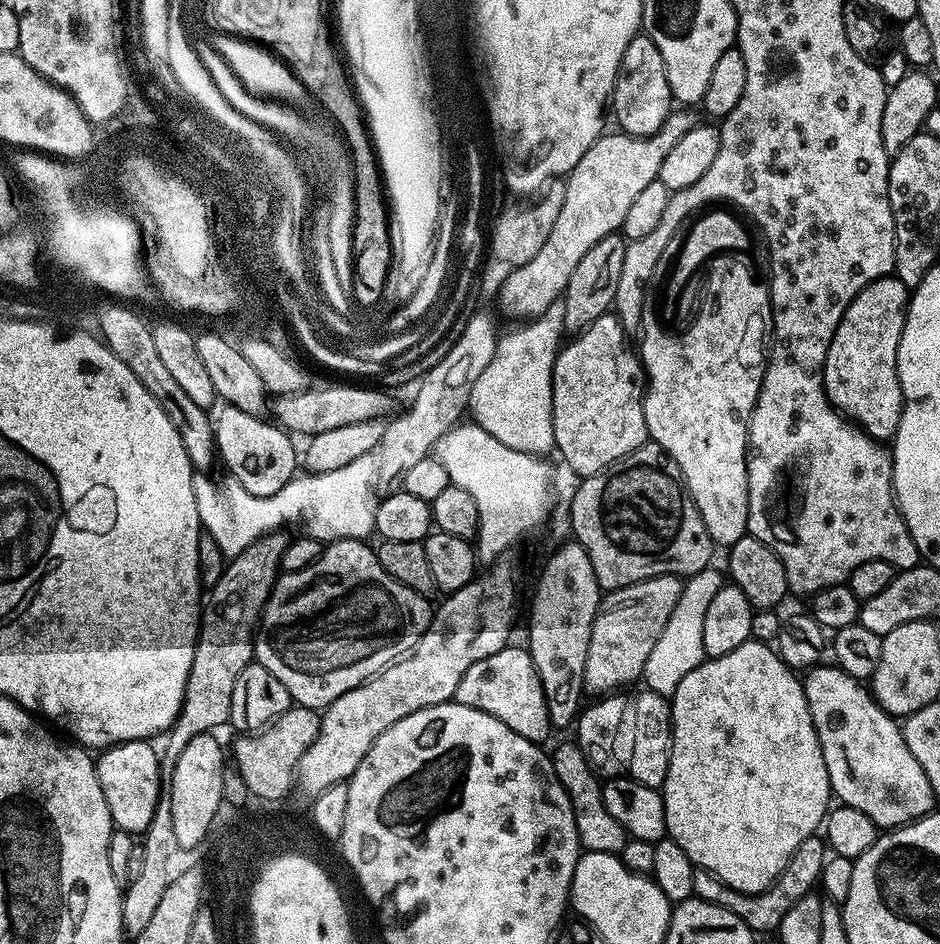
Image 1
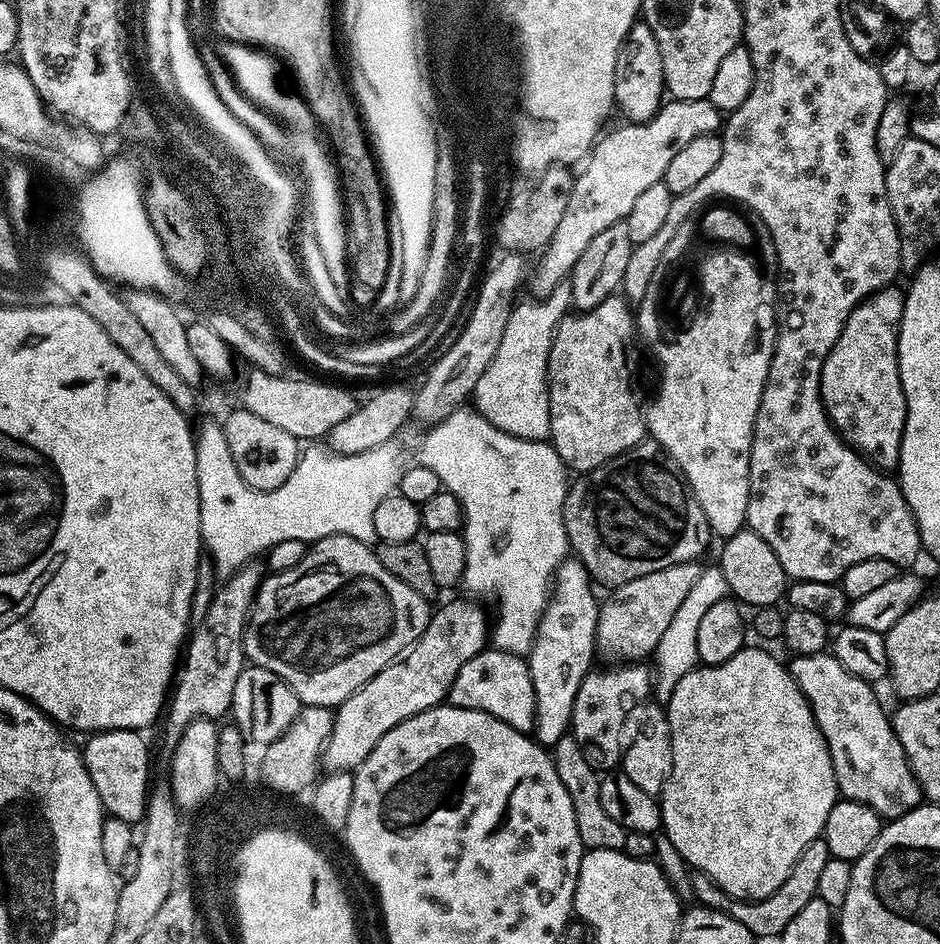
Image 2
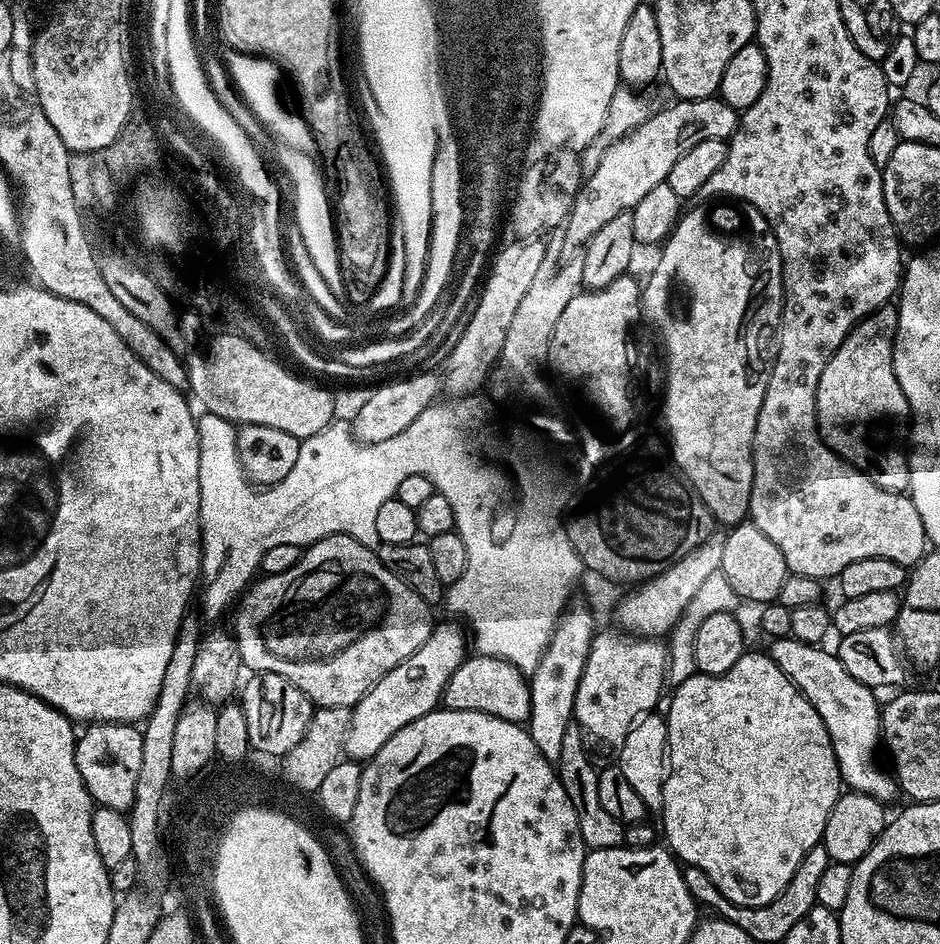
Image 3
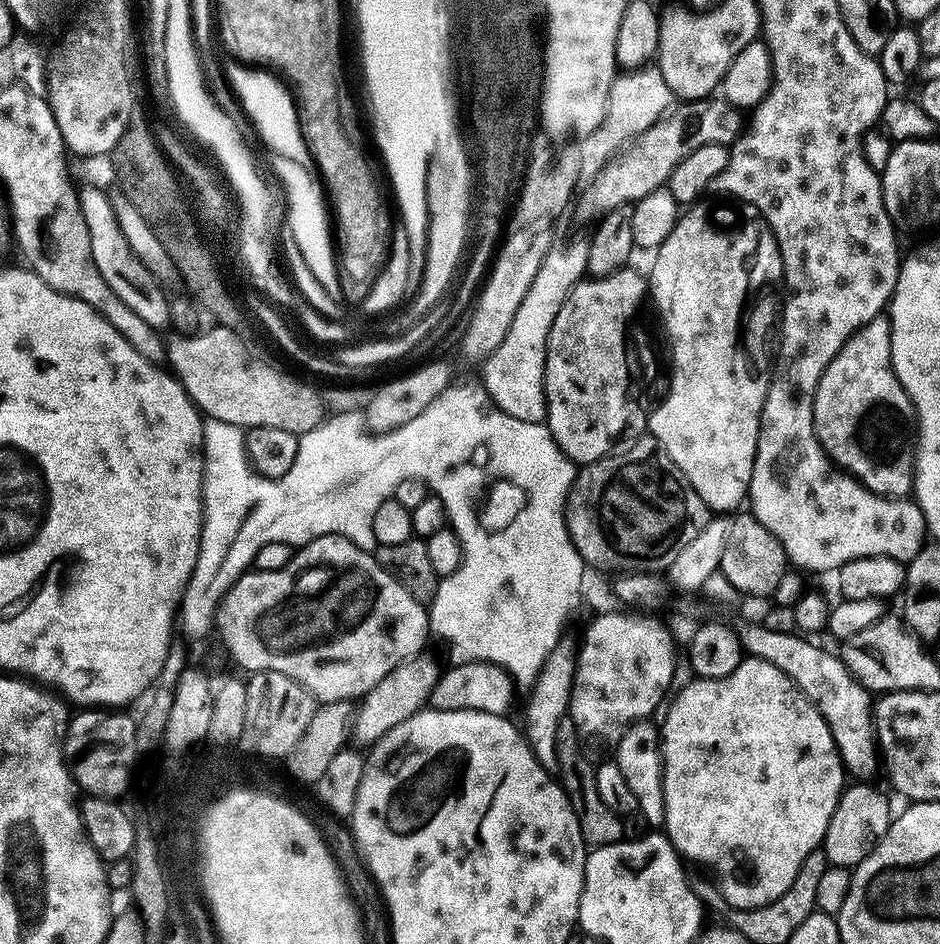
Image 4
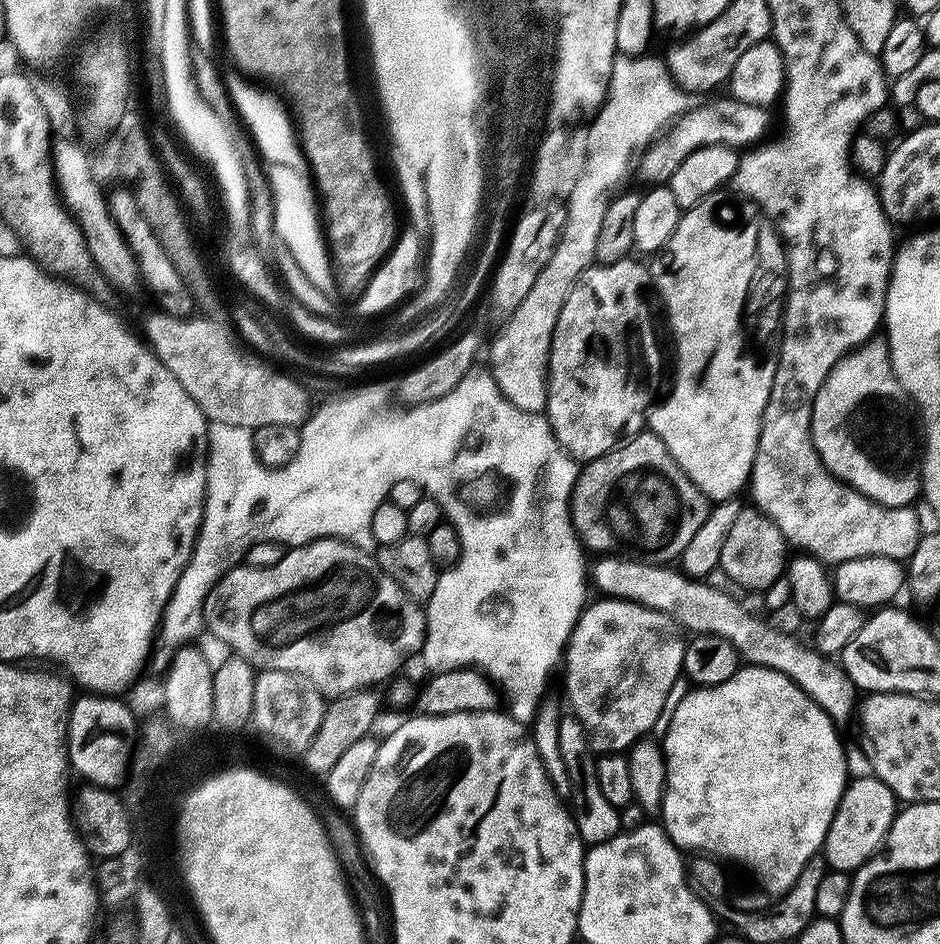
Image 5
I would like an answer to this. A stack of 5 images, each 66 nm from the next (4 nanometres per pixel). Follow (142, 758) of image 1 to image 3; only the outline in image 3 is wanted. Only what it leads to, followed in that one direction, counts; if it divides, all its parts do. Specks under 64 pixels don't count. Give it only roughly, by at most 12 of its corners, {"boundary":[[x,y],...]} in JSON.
{"boundary":[[92,722],[76,765],[99,807],[127,813],[142,769],[142,731]]}

